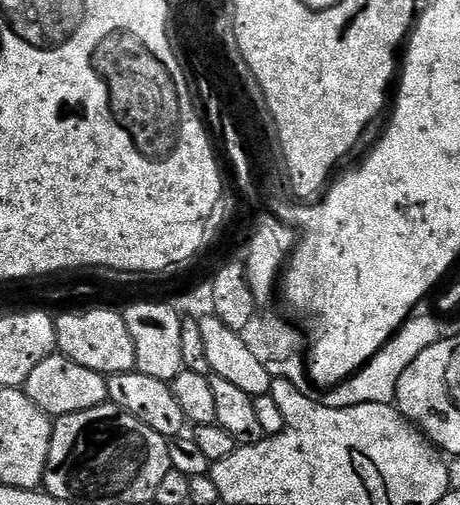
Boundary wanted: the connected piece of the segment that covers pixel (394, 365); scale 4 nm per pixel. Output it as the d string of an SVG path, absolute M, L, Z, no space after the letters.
M414 313L405 319L401 329L385 343L380 352L381 374L365 374L369 372L358 372L348 379L347 384L342 384L328 392L320 395L319 401L327 408L351 408L355 404L393 404L397 400L397 389L399 388L399 376L407 372L407 364L419 356L431 344L440 342L443 337L441 326L429 314Z

